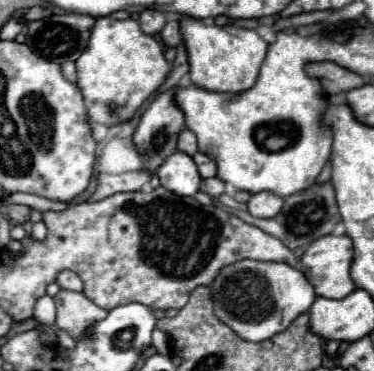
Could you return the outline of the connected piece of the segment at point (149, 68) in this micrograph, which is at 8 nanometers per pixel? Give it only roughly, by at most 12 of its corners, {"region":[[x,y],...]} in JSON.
{"region":[[98,17],[76,61],[94,123],[128,123],[172,65],[138,21]]}

